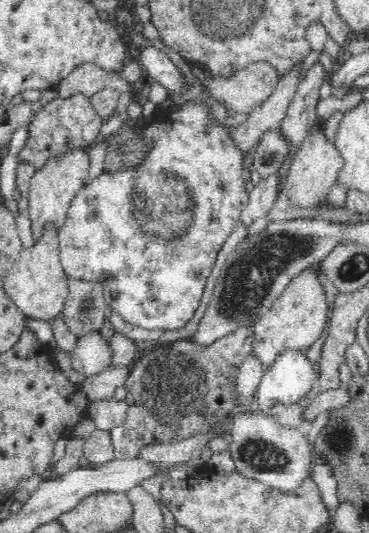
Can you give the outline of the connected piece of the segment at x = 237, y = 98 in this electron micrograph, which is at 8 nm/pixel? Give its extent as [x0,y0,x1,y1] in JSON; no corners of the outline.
[202,61,281,111]

